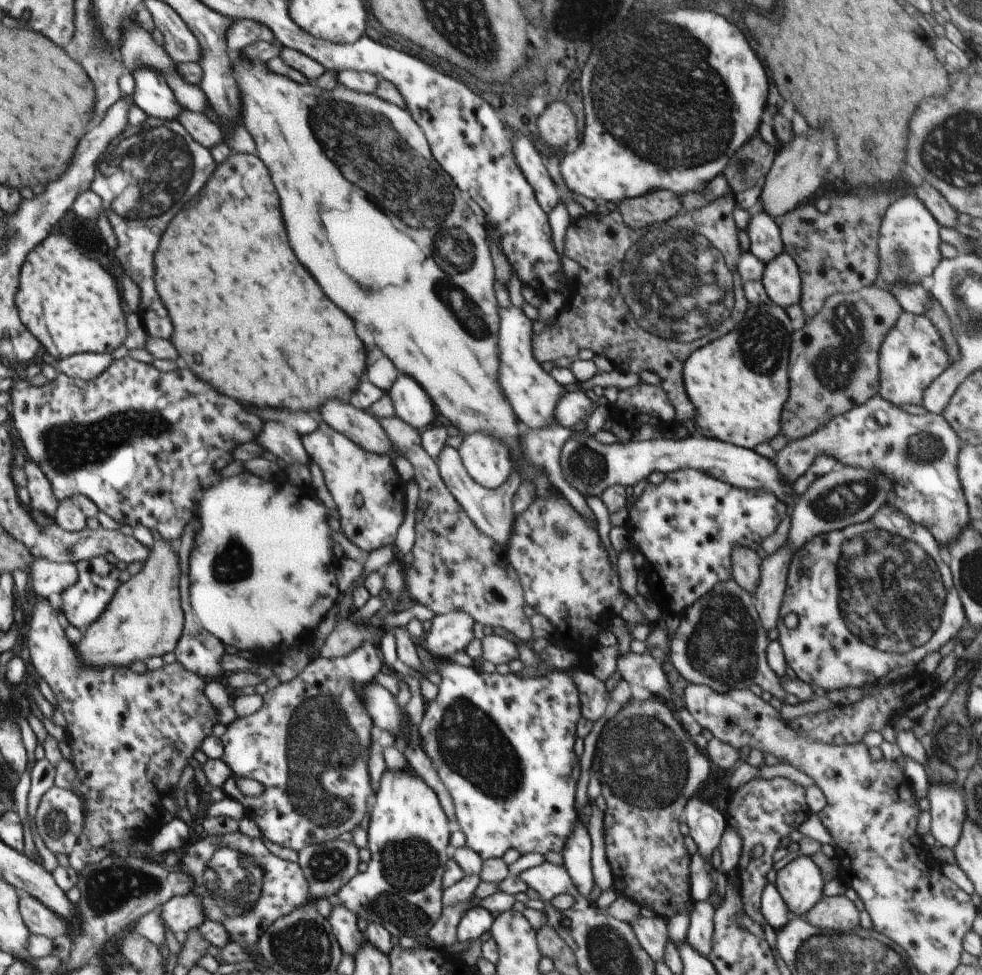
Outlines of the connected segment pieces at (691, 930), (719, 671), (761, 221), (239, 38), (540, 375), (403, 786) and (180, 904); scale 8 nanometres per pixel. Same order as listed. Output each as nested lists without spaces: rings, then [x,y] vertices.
[[[694,901],[690,912],[686,941],[702,956],[712,952],[714,932],[714,906],[708,901]]]
[[[731,579],[715,585],[710,593],[704,594],[692,606],[686,608],[686,614],[680,617],[680,627],[676,630],[668,648],[670,662],[688,683],[705,685],[718,693],[750,690],[751,686],[758,685],[784,703],[787,694],[780,684],[780,678],[770,669],[767,662],[766,650],[769,642],[758,610],[755,608],[755,598]]]
[[[762,211],[753,216],[746,229],[751,242],[750,253],[762,263],[770,262],[778,254],[785,252],[779,225],[778,220]]]
[[[236,19],[225,32],[227,48],[238,50],[255,42],[266,41],[272,43],[275,34],[261,22],[252,19]]]
[[[498,306],[498,336],[500,336],[500,384],[504,388],[504,394],[514,408],[516,416],[526,424],[525,429],[538,429],[544,426],[552,426],[554,420],[554,408],[558,400],[567,394],[566,388],[561,386],[544,372],[542,364],[534,360],[532,354],[532,321],[529,320],[522,309],[516,306]]]
[[[412,768],[385,770],[375,796],[374,808],[368,815],[370,824],[367,830],[367,848],[372,854],[372,859],[368,862],[368,870],[356,874],[350,882],[342,886],[335,895],[335,899],[357,918],[384,926],[384,929],[394,938],[401,939],[407,936],[416,939],[421,936],[427,939],[428,932],[442,914],[444,890],[442,880],[449,860],[446,848],[450,843],[453,827],[434,790]]]
[[[196,894],[174,896],[166,902],[160,912],[164,930],[168,929],[177,936],[185,936],[191,929],[204,924],[206,916],[202,912],[202,902]]]

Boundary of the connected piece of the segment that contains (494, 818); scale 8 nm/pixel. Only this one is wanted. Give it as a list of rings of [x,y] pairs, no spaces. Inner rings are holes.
[[[440,659],[436,667],[438,674],[442,678],[439,685],[440,690],[434,701],[426,702],[422,722],[418,725],[418,731],[422,750],[430,758],[438,776],[453,800],[457,820],[455,828],[464,834],[466,845],[472,848],[482,860],[502,857],[506,850],[512,848],[518,850],[520,855],[530,852],[545,855],[549,851],[560,853],[564,850],[568,834],[572,834],[570,830],[574,830],[574,826],[576,826],[578,814],[576,813],[575,795],[581,775],[580,760],[574,752],[574,744],[577,738],[577,724],[582,714],[578,688],[574,686],[572,676],[568,674],[567,670],[545,672],[545,676],[539,678],[521,678],[513,672],[506,675],[498,672],[485,674],[484,672],[478,672],[474,667],[460,666],[448,659]]]

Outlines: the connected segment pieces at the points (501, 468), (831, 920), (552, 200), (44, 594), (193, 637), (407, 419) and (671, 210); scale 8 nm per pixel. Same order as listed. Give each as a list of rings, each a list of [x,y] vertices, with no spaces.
[[[462,434],[462,444],[457,450],[467,474],[477,484],[488,489],[496,489],[507,483],[508,478],[513,470],[512,458],[506,450],[506,446],[498,440],[494,440],[494,436],[484,436],[484,434]]]
[[[845,895],[824,896],[806,917],[815,928],[834,933],[845,933],[860,925],[858,908]]]
[[[511,130],[513,140],[513,151],[518,168],[524,173],[526,180],[534,189],[535,197],[544,209],[546,214],[550,214],[552,209],[562,201],[559,188],[552,180],[548,169],[542,162],[540,154],[536,151],[530,140],[526,140],[524,135]]]
[[[34,558],[30,564],[27,588],[34,597],[57,599],[64,588],[70,588],[79,580],[74,563],[54,563],[44,558]]]
[[[183,580],[182,606],[185,612],[185,629],[173,653],[176,662],[184,670],[198,674],[207,682],[217,680],[225,674],[220,663],[221,658],[226,654],[225,644],[200,626],[190,606],[188,584],[190,584],[188,580]]]
[[[400,373],[387,394],[392,400],[395,416],[398,416],[405,424],[410,424],[412,428],[416,428],[418,431],[426,429],[430,423],[435,424],[437,413],[434,402],[432,402],[428,392],[414,378]]]
[[[662,189],[633,199],[624,199],[619,206],[623,221],[632,229],[641,229],[673,219],[683,210],[681,197]]]

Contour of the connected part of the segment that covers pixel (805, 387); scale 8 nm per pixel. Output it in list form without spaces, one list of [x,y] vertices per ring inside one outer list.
[[[871,285],[855,292],[832,294],[823,302],[818,315],[807,319],[802,330],[794,331],[788,354],[789,396],[780,414],[779,434],[788,443],[817,433],[831,419],[853,410],[856,406],[862,406],[870,398],[879,395],[880,348],[902,311],[892,293]]]

